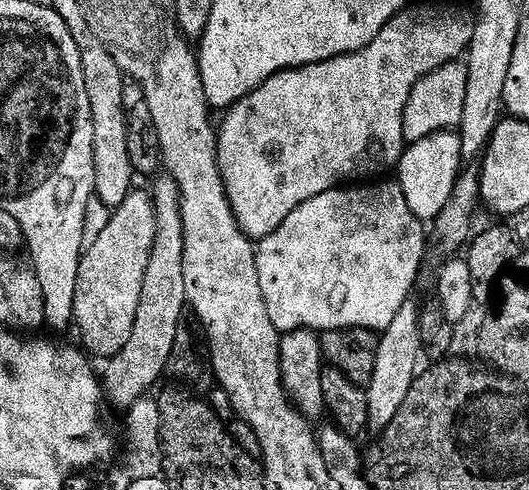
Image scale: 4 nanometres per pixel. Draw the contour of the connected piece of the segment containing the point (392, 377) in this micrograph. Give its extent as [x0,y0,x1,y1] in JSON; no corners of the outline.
[367,300,423,432]

